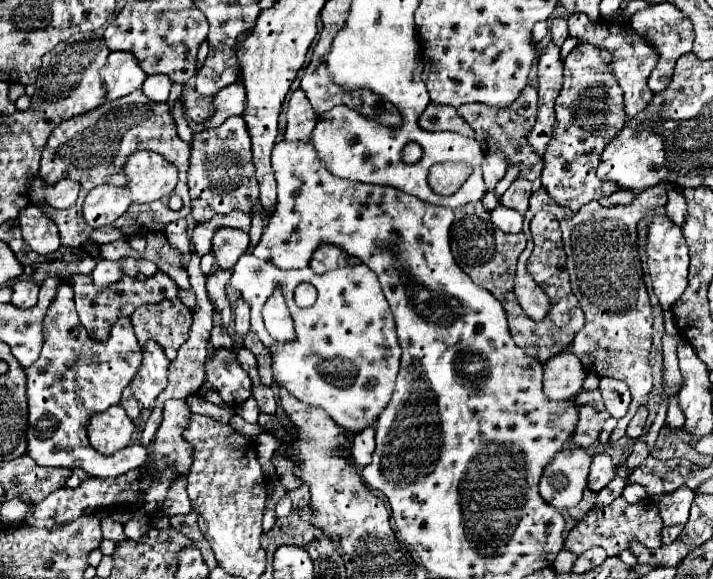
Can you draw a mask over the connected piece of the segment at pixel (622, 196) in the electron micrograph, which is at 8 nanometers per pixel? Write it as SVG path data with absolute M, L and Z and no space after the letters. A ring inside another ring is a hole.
M620 189L618 193L614 193L612 197L606 197L606 199L602 199L600 201L600 205L604 205L604 207L610 207L610 205L630 205L634 201L634 195L626 189Z

